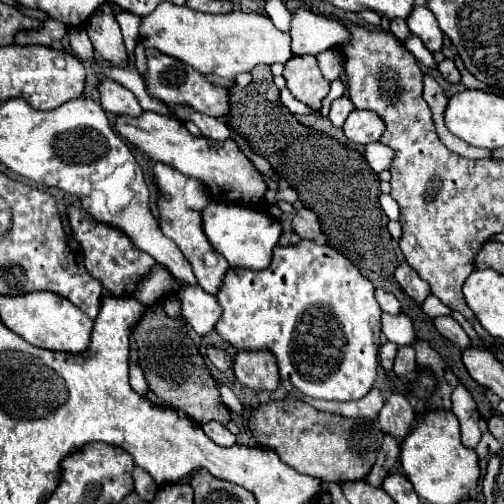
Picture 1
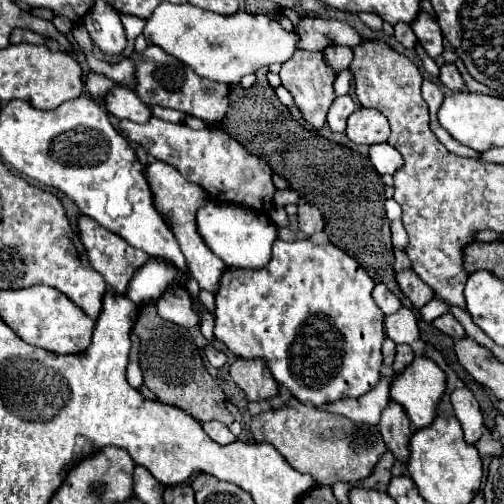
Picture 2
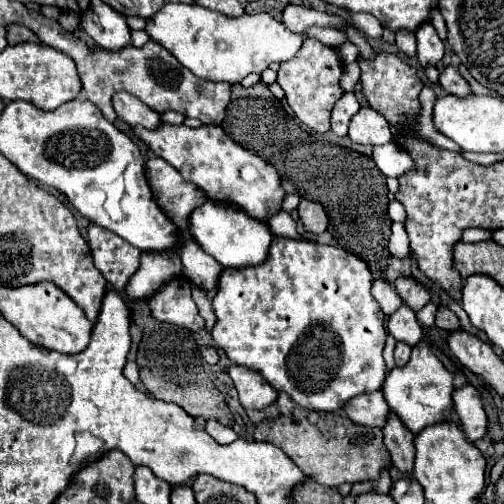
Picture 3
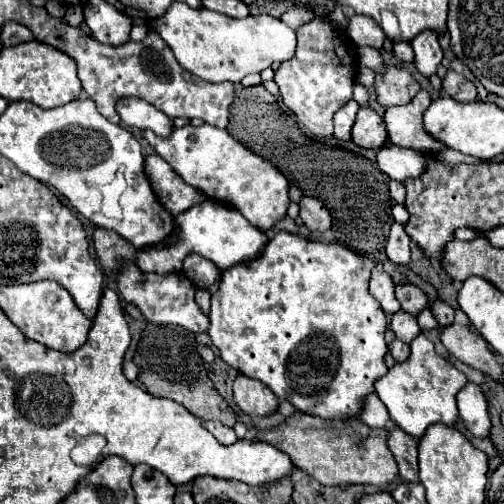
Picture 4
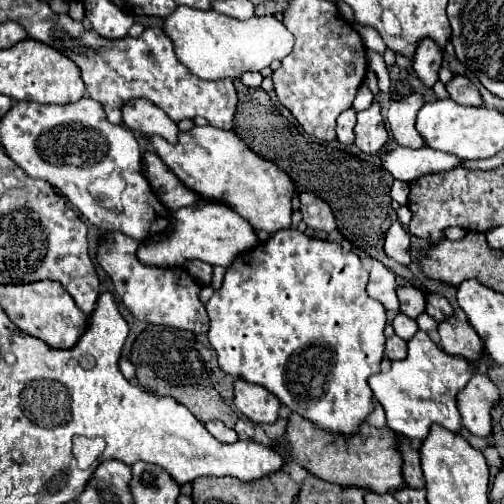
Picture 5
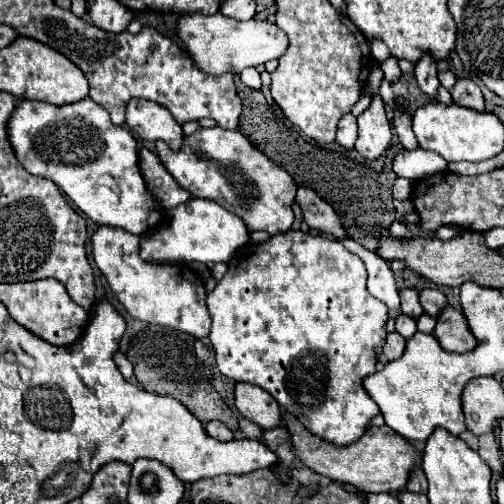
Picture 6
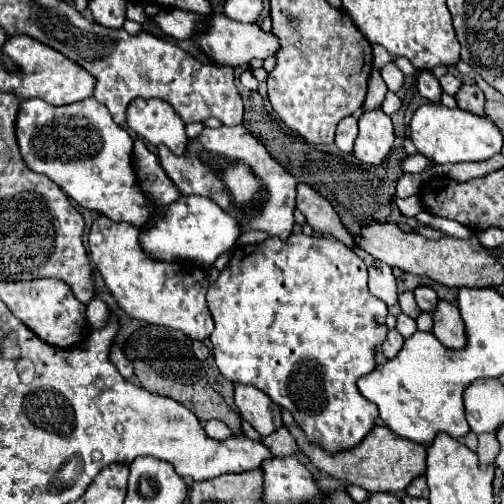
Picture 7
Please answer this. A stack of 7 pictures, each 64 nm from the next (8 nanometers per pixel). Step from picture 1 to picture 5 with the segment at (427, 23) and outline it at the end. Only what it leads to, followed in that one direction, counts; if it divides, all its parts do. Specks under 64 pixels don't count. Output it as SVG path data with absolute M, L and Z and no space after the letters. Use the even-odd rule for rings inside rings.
M424 40L424 44L416 50L416 60L412 66L426 88L432 88L436 84L440 62L442 62L440 48L436 48L432 40Z

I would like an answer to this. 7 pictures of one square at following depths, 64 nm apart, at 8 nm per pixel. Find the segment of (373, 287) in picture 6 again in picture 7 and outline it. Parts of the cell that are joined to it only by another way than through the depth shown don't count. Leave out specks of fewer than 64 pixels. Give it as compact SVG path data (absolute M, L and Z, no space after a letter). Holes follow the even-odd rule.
M356 248L356 254L366 262L368 266L368 272L370 272L370 278L368 278L368 288L370 292L384 300L388 306L396 304L398 302L398 292L396 292L396 278L392 274L392 268L380 260L376 260L374 256L366 254L364 250Z

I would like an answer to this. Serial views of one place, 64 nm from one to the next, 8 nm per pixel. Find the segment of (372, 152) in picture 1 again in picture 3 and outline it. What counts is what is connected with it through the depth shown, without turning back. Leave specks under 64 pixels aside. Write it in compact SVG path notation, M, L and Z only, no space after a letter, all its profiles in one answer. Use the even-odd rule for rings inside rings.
M388 142L380 148L374 148L372 160L376 162L378 170L384 176L392 176L392 178L400 178L404 172L412 172L412 168L416 170L412 156L402 146L396 146L392 142Z

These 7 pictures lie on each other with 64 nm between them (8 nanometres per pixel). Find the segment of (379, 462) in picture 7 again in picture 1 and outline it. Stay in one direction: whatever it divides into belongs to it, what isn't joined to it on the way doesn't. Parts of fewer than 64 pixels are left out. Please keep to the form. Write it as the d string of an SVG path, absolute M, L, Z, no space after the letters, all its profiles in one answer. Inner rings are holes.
M298 398L268 402L258 410L252 410L248 428L260 446L272 448L282 462L302 474L324 480L324 484L364 480L370 474L384 440L378 424L370 420L352 420L320 412Z

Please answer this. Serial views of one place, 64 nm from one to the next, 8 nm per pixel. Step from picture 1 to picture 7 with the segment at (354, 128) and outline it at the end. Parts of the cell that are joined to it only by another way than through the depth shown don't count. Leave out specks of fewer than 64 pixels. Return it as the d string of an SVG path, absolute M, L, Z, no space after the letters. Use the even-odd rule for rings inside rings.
M382 110L364 112L358 120L360 132L354 144L354 156L364 164L382 164L394 146L392 120Z

